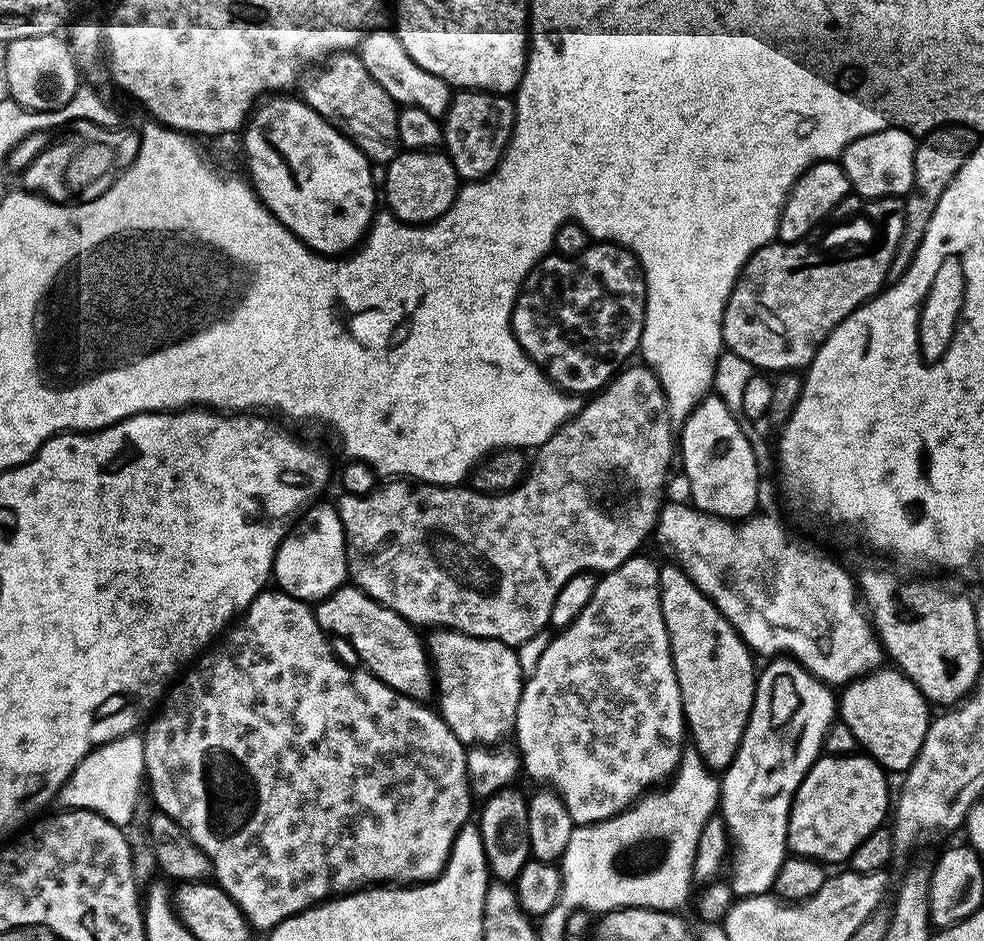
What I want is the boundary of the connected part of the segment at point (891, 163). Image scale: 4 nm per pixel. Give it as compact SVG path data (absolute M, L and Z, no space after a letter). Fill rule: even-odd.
M887 128L866 134L844 148L842 163L848 187L865 200L881 200L883 196L907 197L914 182L914 154L918 140L904 128Z

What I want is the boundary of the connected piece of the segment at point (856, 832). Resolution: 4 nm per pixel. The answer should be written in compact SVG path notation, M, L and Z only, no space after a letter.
M867 754L821 755L802 778L796 797L792 799L788 819L788 852L804 856L807 860L819 860L828 866L838 863L839 860L847 861L858 846L858 842L862 842L862 838L866 838L874 829L881 827L889 815L890 796L888 800L887 778L889 779L885 769Z

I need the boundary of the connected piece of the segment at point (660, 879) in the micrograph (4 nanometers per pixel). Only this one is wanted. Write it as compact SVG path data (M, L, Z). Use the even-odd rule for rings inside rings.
M694 750L685 751L676 773L666 786L657 787L640 797L631 808L611 816L597 824L581 824L573 827L570 842L562 857L562 875L567 891L580 891L592 904L604 904L604 912L617 908L656 908L659 912L676 912L684 903L689 903L693 885L692 867L698 850L698 834L702 826L717 811L720 802L720 780L713 769L702 762ZM662 838L662 846L642 846L642 860L616 860L628 846L636 846L640 840Z

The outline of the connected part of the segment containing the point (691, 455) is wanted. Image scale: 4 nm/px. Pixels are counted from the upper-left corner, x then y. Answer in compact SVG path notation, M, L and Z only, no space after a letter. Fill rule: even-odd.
M709 394L686 418L678 432L678 456L684 459L691 503L701 512L739 522L755 513L762 477L756 469L756 448L740 429L737 413L717 394Z

